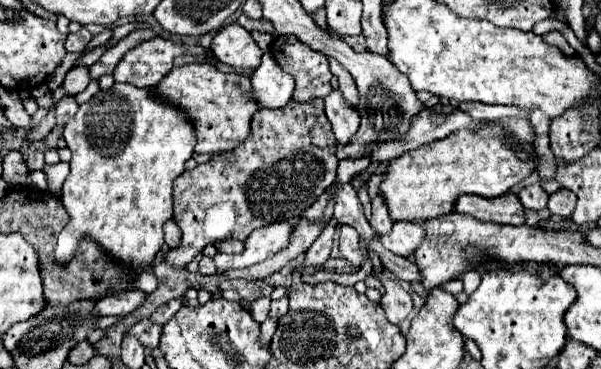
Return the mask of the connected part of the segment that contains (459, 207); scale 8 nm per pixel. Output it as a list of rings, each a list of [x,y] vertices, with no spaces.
[[[511,191],[495,199],[487,199],[481,195],[463,195],[455,201],[455,211],[467,213],[479,221],[491,221],[491,223],[501,223],[501,225],[525,223],[525,207],[519,203],[519,197]]]

